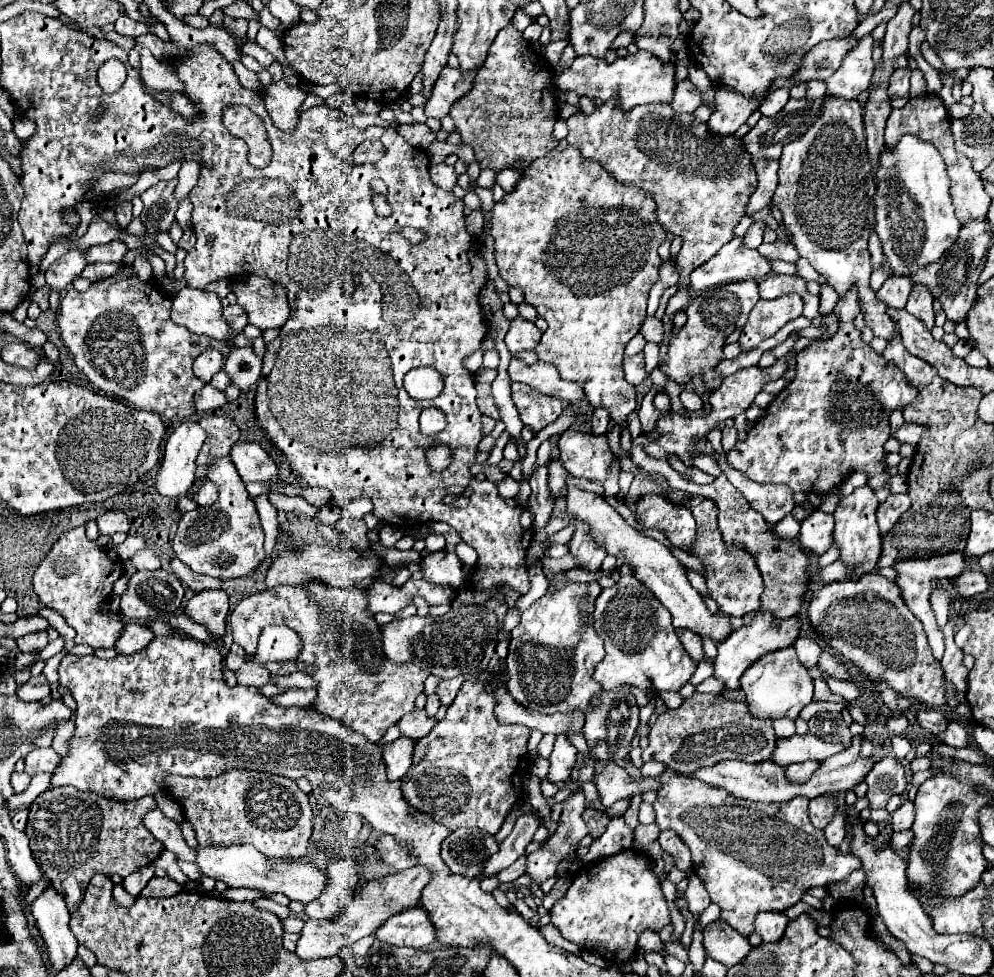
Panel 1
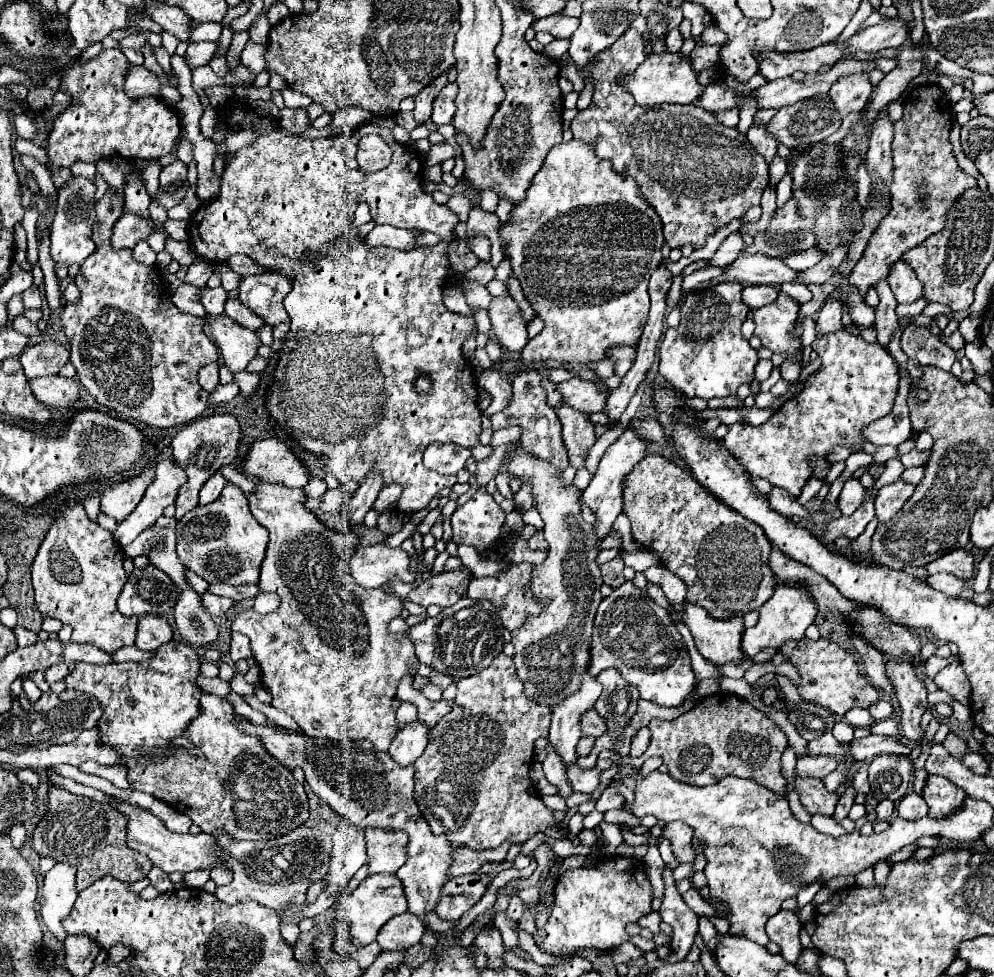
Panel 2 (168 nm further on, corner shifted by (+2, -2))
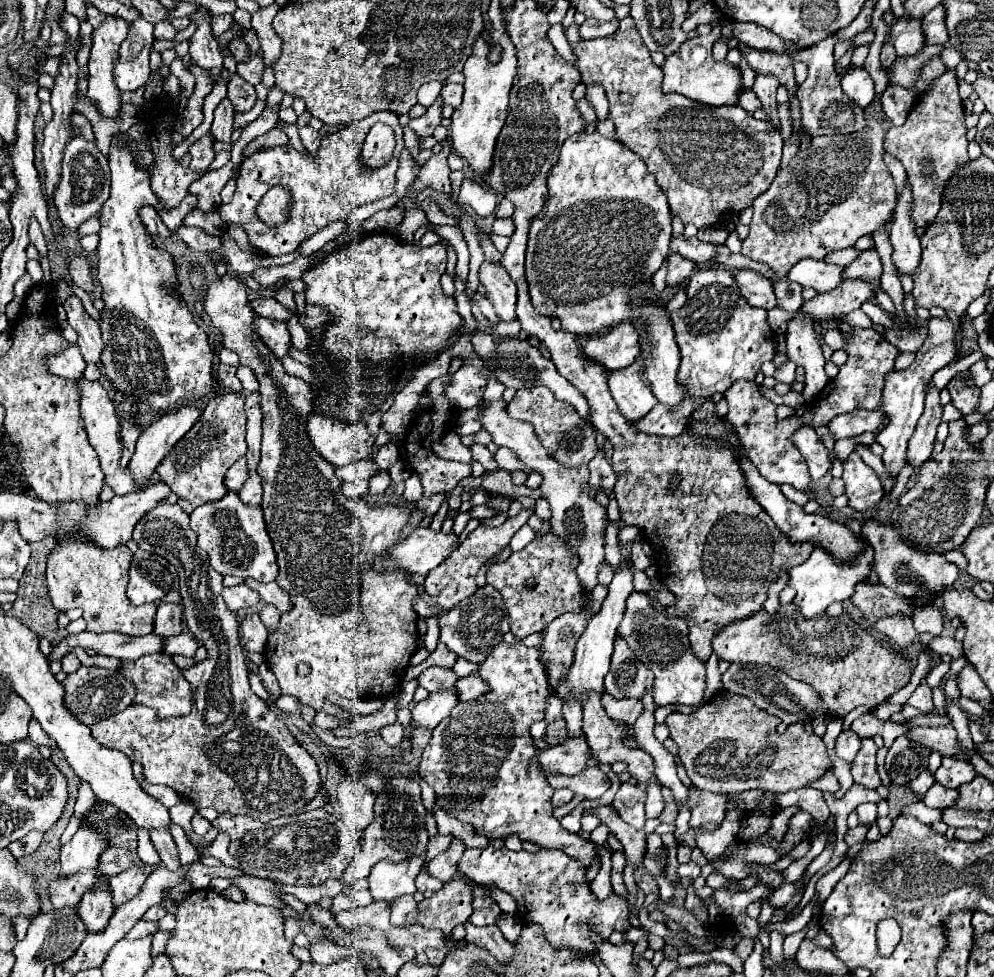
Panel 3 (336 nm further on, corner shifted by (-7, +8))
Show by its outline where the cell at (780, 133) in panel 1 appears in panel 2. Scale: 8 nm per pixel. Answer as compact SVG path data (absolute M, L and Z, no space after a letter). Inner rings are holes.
M816 95L816 97L808 97L804 101L798 101L796 105L788 105L784 109L780 109L772 117L772 121L768 123L766 129L778 143L784 143L786 147L796 147L796 145L806 145L806 143L818 143L818 141L830 137L840 127L840 123L842 123L840 113L836 113L836 107L832 105L830 97Z

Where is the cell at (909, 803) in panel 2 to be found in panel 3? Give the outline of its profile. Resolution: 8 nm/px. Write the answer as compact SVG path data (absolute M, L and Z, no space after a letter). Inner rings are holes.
M935 783L925 795L923 795L923 803L929 805L929 807L937 807L937 809L943 809L943 807L949 807L955 803L959 791L957 789L951 789L951 787L945 787L941 783Z

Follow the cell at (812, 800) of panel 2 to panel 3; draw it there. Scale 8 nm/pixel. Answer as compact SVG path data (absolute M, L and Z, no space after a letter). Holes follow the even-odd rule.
M719 691L697 711L667 717L671 739L679 745L679 761L697 789L713 793L743 793L747 789L765 789L785 793L807 787L829 767L831 759L821 737L811 729L811 721L797 721L781 727L781 719L759 709L741 695Z

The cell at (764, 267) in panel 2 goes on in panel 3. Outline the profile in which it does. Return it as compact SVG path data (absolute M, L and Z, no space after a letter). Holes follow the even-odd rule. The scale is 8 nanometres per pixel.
M813 259L797 263L797 267L789 271L789 279L795 279L795 283L801 283L803 287L813 287L817 293L829 293L845 281L843 267Z

